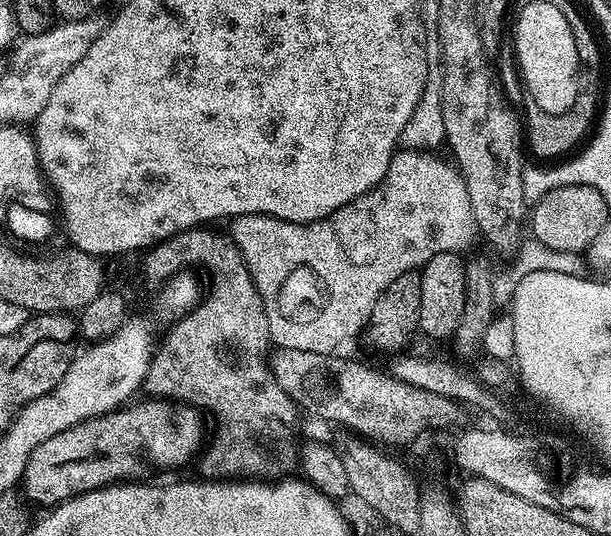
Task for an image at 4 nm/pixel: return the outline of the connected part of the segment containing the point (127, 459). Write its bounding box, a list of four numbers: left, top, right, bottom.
[23,397,205,509]

